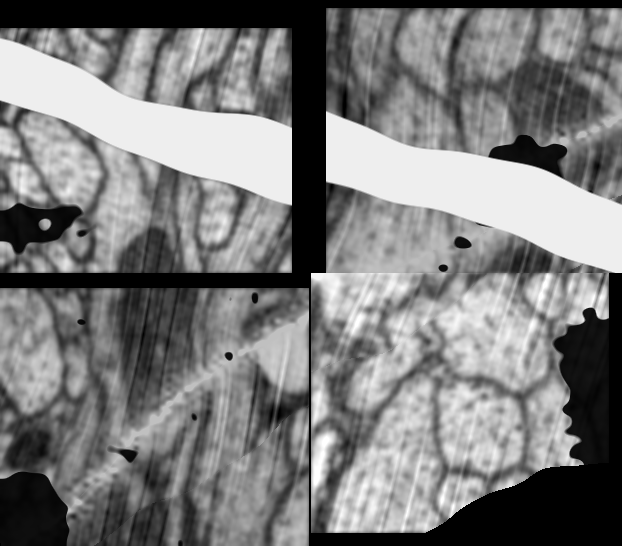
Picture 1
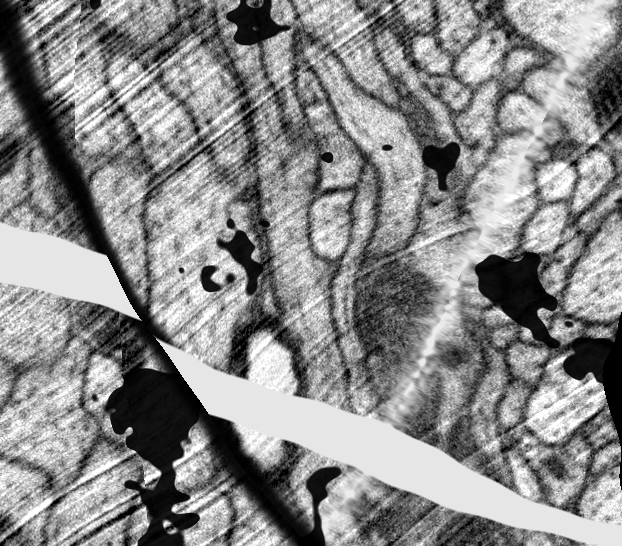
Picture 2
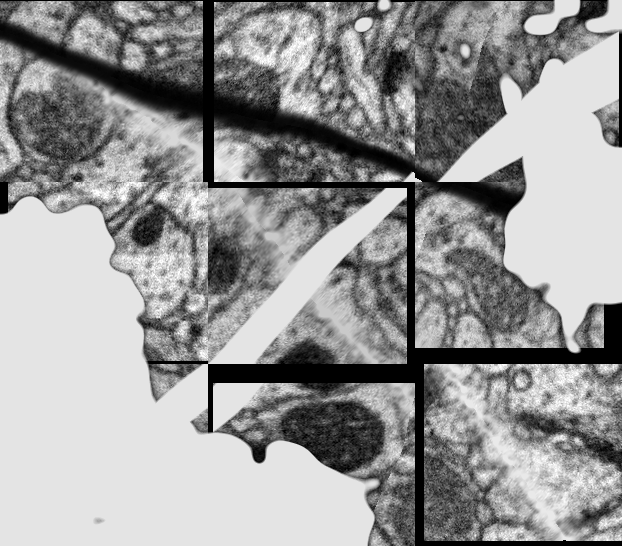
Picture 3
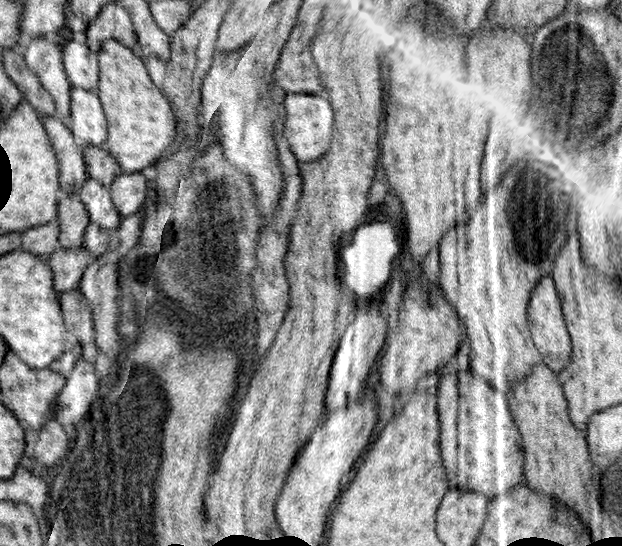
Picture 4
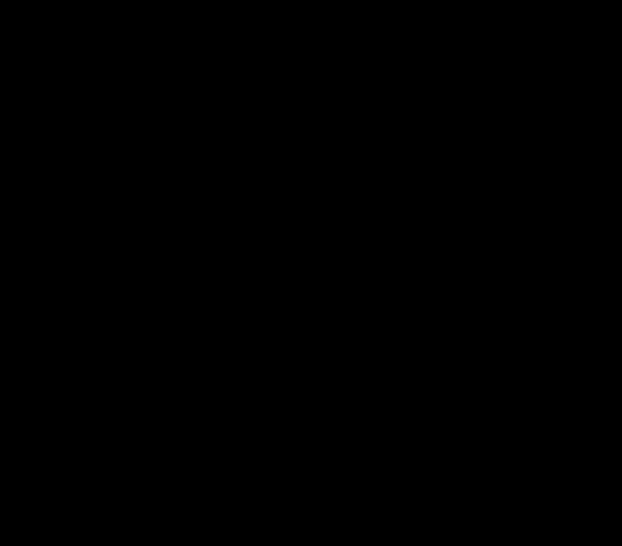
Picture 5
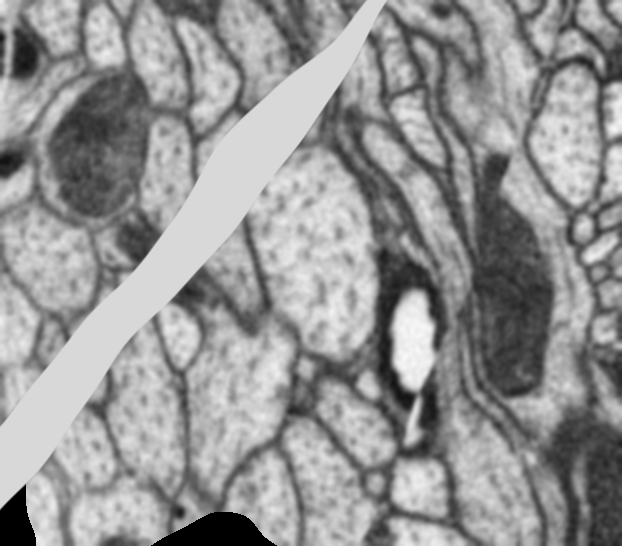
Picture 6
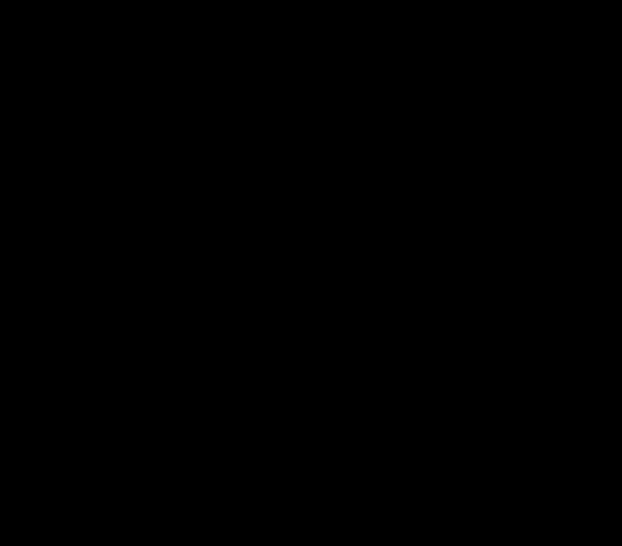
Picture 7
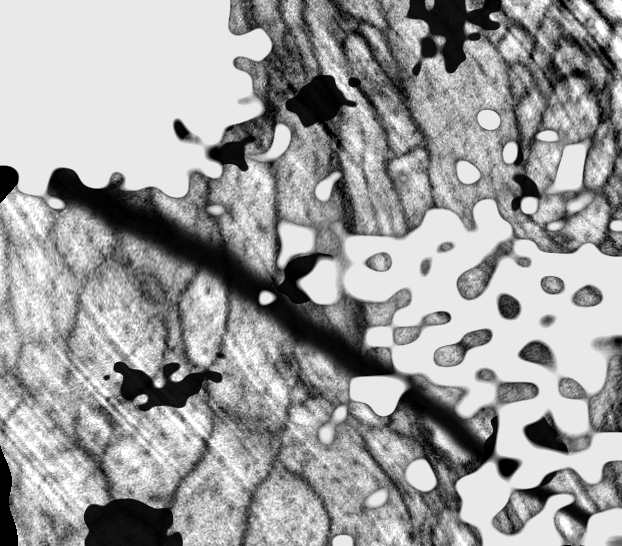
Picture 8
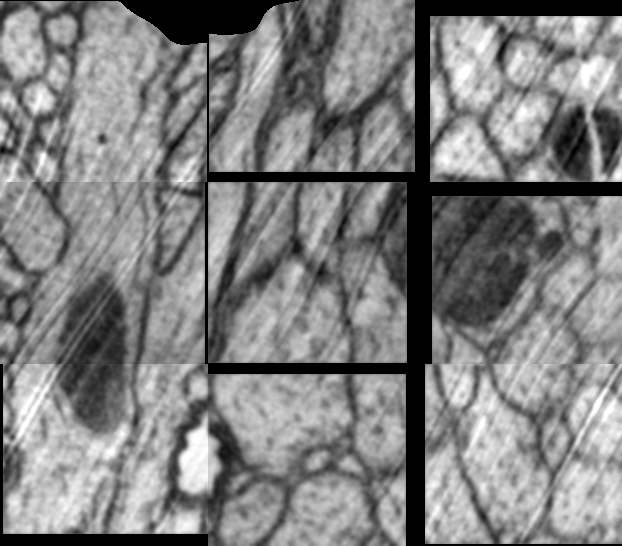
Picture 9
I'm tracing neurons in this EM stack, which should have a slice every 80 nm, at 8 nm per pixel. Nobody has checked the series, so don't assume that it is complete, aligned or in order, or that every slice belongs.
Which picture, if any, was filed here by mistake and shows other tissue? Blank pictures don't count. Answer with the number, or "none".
3

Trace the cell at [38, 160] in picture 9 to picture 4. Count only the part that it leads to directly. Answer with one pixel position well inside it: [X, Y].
[152, 39]

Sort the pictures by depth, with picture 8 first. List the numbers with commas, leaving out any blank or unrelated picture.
8, 9, 6, 1, 2, 4

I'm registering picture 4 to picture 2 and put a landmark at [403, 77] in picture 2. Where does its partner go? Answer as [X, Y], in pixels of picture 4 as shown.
[213, 12]

